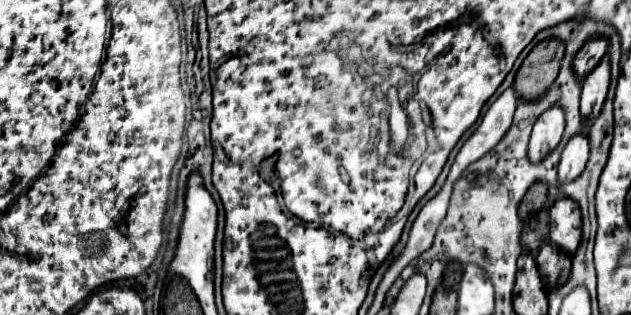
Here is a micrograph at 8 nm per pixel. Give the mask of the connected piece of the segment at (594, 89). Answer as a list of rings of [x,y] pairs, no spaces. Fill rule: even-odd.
[[[604,56],[600,64],[584,78],[584,84],[582,84],[580,114],[586,122],[594,120],[600,114],[602,104],[606,100],[608,84],[610,84],[610,64],[608,64],[608,58]]]

